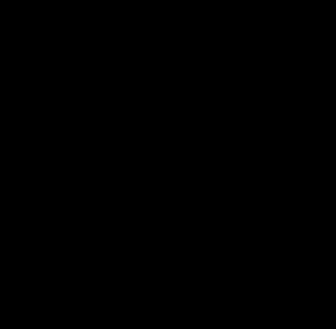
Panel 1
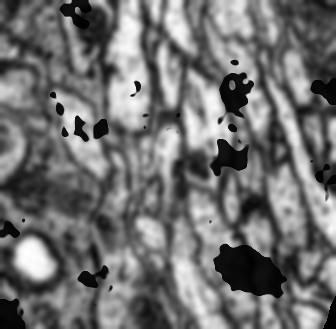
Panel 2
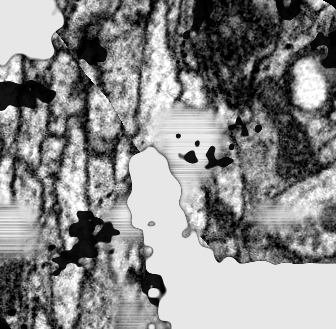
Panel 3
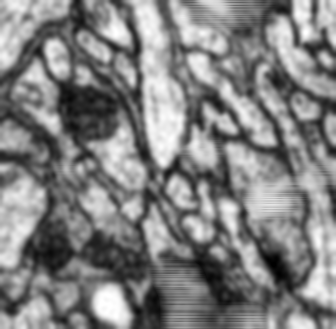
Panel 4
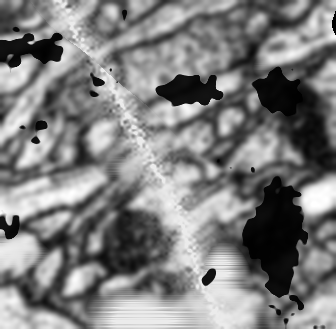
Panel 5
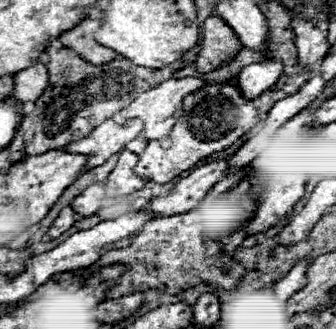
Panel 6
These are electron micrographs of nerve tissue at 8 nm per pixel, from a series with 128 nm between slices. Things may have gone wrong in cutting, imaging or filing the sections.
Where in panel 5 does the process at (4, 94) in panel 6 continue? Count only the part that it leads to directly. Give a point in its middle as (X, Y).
(330, 227)

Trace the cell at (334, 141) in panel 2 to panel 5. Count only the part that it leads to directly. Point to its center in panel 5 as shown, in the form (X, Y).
(12, 77)

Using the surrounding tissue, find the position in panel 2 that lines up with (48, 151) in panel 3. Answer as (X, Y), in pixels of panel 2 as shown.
(297, 155)

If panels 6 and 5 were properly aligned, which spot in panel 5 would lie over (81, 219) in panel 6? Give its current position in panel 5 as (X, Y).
(241, 95)

